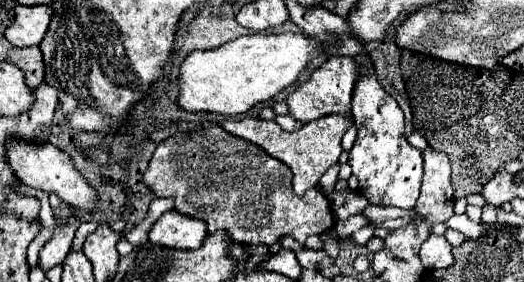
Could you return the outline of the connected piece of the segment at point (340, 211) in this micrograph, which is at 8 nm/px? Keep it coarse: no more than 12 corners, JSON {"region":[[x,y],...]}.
{"region":[[361,193],[347,195],[347,201],[337,207],[339,221],[359,215],[367,207]]}

